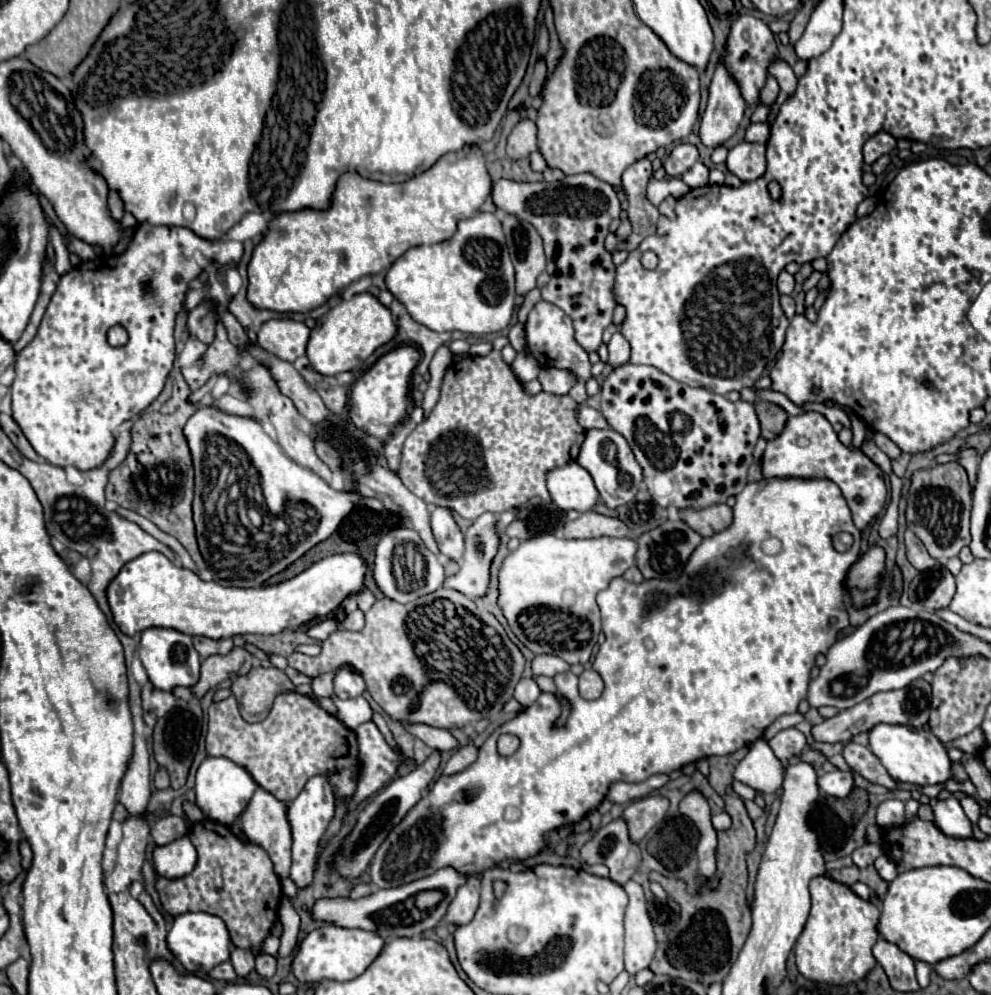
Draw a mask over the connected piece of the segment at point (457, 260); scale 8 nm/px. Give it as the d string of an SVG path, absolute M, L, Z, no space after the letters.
M478 212L472 218L460 220L456 234L446 242L410 248L390 266L384 280L392 296L406 306L412 320L434 332L460 330L468 334L492 334L506 328L514 312L514 266L508 256L502 224L490 212Z

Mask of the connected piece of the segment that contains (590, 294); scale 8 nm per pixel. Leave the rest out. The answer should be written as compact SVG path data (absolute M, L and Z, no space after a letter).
M592 174L566 176L560 182L514 182L498 180L492 188L492 200L498 210L512 214L536 228L542 236L546 252L546 272L550 276L548 286L542 288L542 298L562 308L572 324L574 338L586 352L600 348L604 328L612 322L616 306L612 286L616 278L616 266L612 254L604 248L608 226L620 216L620 200L608 190L612 198L602 198L602 180Z

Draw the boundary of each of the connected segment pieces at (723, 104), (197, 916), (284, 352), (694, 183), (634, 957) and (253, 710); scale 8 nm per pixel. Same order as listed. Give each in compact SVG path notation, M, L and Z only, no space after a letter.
M720 56L710 84L708 106L700 124L702 142L712 148L724 144L738 130L744 110L746 102L740 88L732 82L732 74L728 74L728 68L724 66L724 56Z
M186 912L176 916L166 942L168 942L168 950L172 950L172 954L190 974L198 974L200 968L202 972L210 972L214 966L230 958L230 936L226 924L218 916L206 912Z
M280 318L280 320L268 320L260 326L258 344L272 352L276 358L294 362L298 356L306 354L306 342L310 336L310 330L304 322L296 322L292 318Z
M696 162L688 172L682 174L682 180L690 186L690 188L700 188L708 184L708 168L702 162Z
M626 882L624 890L630 898L626 908L626 948L624 948L624 964L628 974L636 974L654 958L656 938L652 932L652 922L648 916L648 904L642 886L638 882Z
M252 668L232 684L232 694L238 700L240 714L246 722L260 722L268 716L272 702L282 692L292 692L294 684L278 668Z

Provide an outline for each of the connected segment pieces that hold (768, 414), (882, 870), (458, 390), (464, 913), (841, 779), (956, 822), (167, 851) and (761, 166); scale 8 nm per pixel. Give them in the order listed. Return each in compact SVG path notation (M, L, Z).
M766 400L756 402L756 414L758 414L760 426L762 426L762 436L766 440L776 438L784 430L784 424L788 420L788 414L780 406L766 402Z
M880 856L876 862L874 862L874 868L878 870L878 874L884 878L884 880L894 880L898 876L898 866L892 864L886 856Z
M492 350L488 356L466 356L448 366L438 404L404 442L398 476L426 504L448 506L462 518L476 520L484 512L500 514L518 508L534 496L550 504L546 474L574 460L572 446L580 448L582 442L584 428L576 418L576 402L570 396L556 396L544 390L534 396L528 394L510 364L502 360L502 354Z
M477 876L469 877L466 884L461 886L454 896L454 900L448 906L446 920L460 926L468 924L478 908L478 898L480 898L481 882Z
M834 770L834 772L826 772L826 774L818 774L818 788L822 794L844 798L850 794L852 786L854 786L852 772Z
M946 798L938 800L934 804L934 822L940 826L940 830L952 838L970 838L972 836L972 826L970 820L966 818L960 802L956 798Z
M184 836L168 846L156 846L152 858L158 876L174 880L192 872L196 866L196 848L192 846L190 838Z
M740 142L726 158L726 168L730 174L738 176L742 182L752 182L760 178L766 170L766 148L764 144Z

